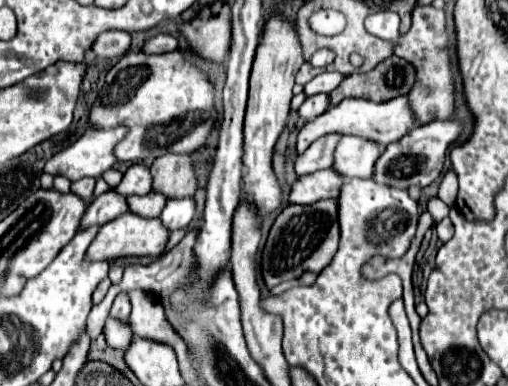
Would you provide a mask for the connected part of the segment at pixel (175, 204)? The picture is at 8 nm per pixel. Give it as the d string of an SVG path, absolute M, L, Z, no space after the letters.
M172 199L166 203L166 207L160 213L160 221L168 231L184 229L190 225L190 219L194 217L194 199Z

